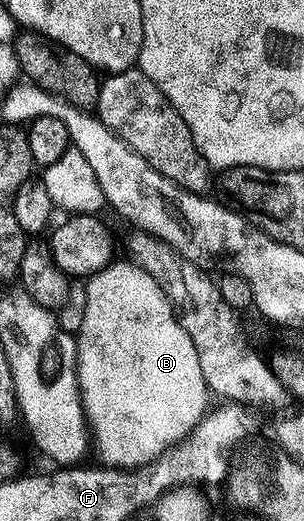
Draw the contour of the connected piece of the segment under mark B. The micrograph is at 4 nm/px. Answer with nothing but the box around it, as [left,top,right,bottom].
[74,260,210,446]

